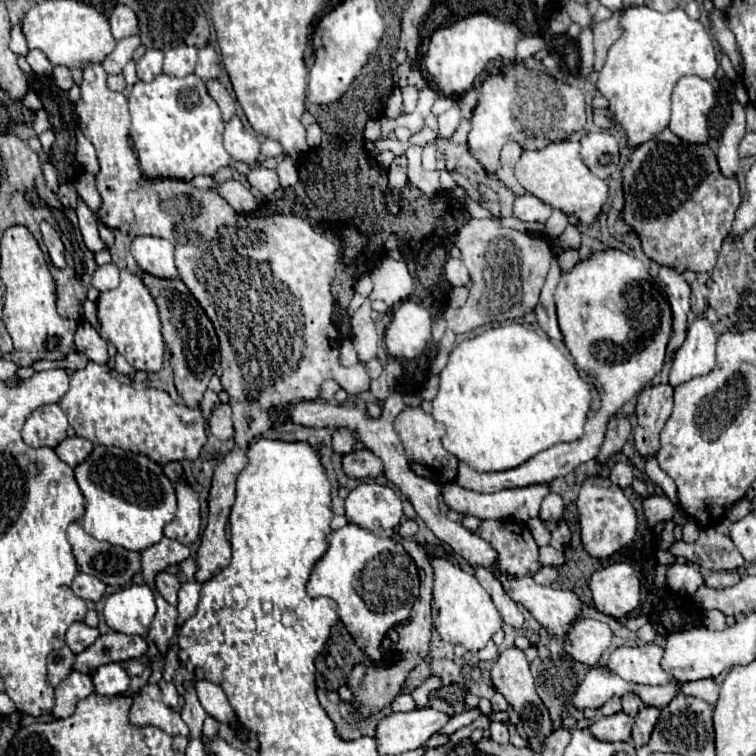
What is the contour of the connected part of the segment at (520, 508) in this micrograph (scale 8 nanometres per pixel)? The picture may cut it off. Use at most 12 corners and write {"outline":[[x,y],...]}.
{"outline":[[447,483],[449,509],[479,519],[529,521],[547,485],[475,493]]}

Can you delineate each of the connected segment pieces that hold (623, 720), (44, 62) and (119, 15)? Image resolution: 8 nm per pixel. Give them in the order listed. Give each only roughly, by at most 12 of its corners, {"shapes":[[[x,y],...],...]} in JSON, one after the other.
{"shapes":[[[621,711],[587,731],[599,741],[629,741],[633,719]],[[37,49],[27,53],[27,63],[37,75],[51,75],[53,65]],[[118,4],[111,17],[115,39],[139,35],[135,11]]]}

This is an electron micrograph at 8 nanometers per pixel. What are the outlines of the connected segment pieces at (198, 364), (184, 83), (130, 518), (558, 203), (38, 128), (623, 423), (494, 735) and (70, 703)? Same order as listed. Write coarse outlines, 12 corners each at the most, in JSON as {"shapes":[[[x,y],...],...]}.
{"shapes":[[[141,273],[175,387],[199,407],[219,367],[213,323],[187,285]],[[138,77],[131,139],[147,177],[231,165],[205,81]],[[97,445],[75,467],[81,525],[145,551],[175,487],[145,455]],[[579,143],[523,151],[517,181],[535,197],[593,223],[607,183]],[[44,109],[35,112],[32,128],[35,133],[51,129],[48,115]],[[611,417],[597,461],[619,453],[631,433],[625,417]],[[491,723],[491,739],[509,743],[509,731],[503,723]],[[71,671],[55,687],[53,717],[69,717],[95,691],[89,673]]]}

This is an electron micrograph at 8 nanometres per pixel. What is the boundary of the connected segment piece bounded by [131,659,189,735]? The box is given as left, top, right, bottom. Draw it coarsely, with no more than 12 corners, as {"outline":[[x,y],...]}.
{"outline":[[153,677],[135,695],[131,721],[189,735],[181,715],[161,701]]}

